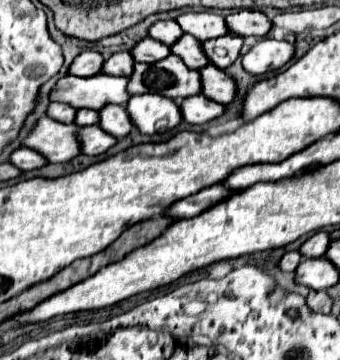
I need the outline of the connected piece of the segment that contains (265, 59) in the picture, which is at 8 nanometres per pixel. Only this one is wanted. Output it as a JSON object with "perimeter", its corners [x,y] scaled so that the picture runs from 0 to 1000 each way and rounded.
{"perimeter":[[[779,100],[762,122],[750,122],[721,156],[715,156],[715,189],[732,206],[768,211],[803,194],[832,189],[868,150],[868,128],[844,111],[815,117],[791,100]]]}

